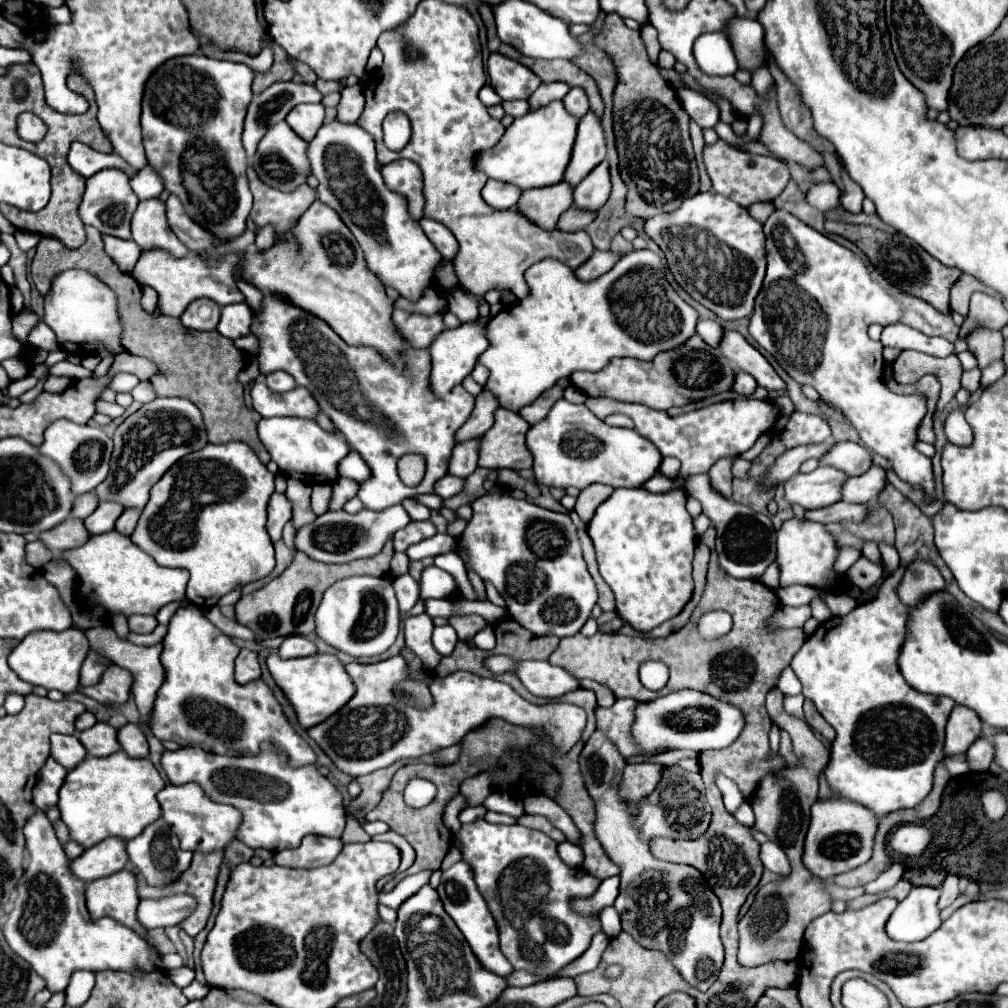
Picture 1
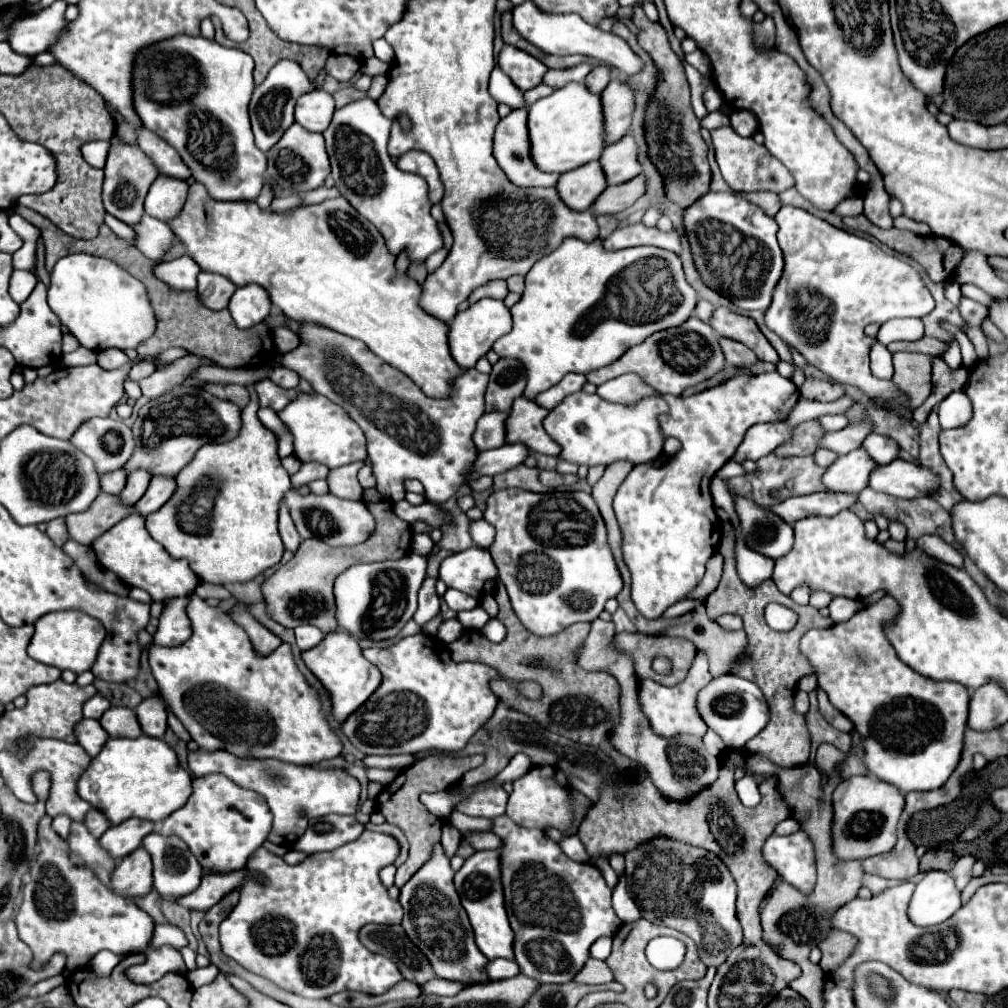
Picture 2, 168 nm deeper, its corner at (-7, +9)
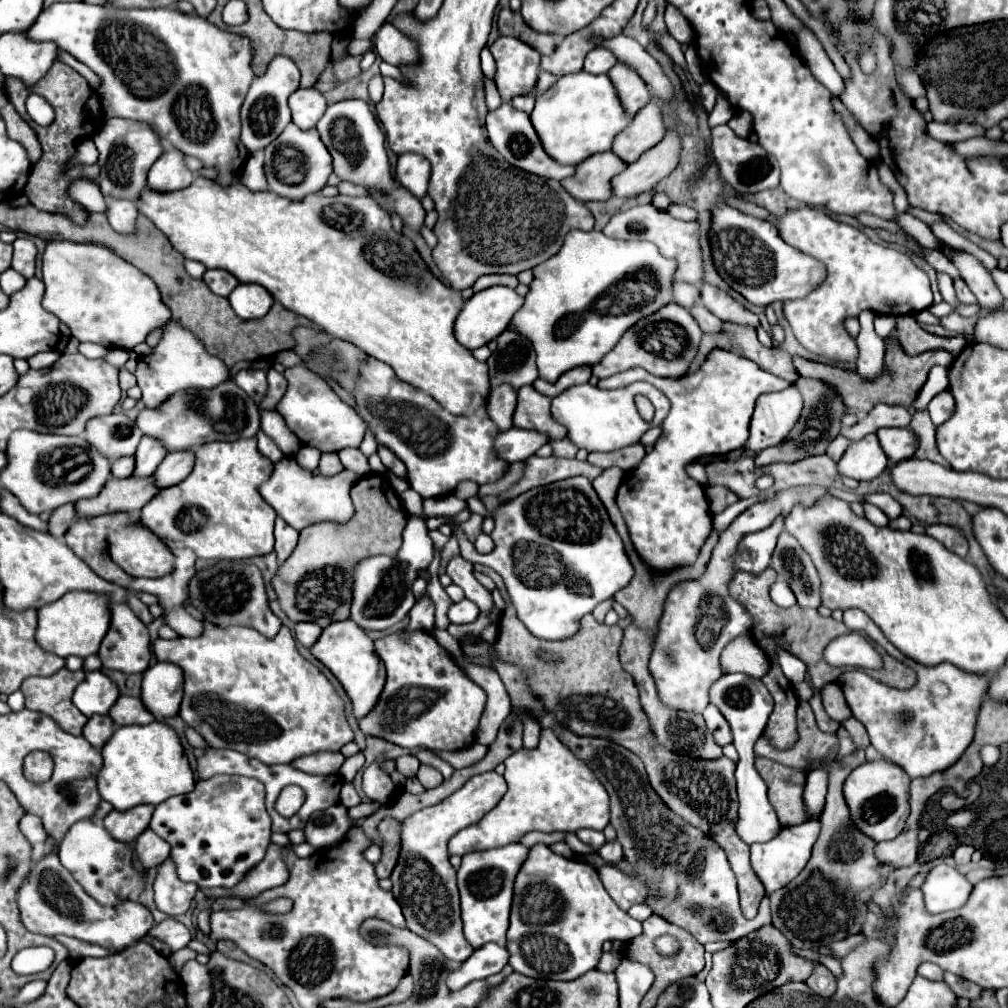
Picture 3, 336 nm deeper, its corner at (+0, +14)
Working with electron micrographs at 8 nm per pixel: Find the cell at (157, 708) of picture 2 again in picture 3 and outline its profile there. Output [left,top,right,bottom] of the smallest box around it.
[140,664,182,722]

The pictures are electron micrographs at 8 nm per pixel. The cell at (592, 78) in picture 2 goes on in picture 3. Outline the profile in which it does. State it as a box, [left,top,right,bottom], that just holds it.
[584,50,616,74]

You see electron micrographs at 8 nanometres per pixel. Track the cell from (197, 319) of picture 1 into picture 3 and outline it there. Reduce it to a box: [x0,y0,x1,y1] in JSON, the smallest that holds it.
[202,270,238,296]

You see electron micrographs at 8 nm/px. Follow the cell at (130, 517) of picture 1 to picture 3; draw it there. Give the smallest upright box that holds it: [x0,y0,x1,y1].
[154,450,194,490]

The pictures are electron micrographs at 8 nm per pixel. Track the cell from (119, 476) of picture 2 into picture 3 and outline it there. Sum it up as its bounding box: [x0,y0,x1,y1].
[110,456,134,478]

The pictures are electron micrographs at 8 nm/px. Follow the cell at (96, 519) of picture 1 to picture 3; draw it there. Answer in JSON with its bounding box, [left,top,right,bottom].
[134,436,168,478]

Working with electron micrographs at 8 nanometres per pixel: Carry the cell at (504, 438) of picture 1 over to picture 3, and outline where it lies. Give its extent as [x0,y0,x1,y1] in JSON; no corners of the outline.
[514,386,566,440]

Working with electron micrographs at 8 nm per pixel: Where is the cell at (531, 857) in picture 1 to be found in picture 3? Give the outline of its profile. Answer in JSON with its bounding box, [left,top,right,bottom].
[506,844,642,982]

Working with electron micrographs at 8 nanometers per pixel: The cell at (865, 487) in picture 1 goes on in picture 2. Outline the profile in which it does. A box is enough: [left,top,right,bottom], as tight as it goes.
[869,459,939,499]

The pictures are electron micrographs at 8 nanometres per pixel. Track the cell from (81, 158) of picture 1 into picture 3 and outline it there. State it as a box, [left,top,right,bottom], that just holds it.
[74,140,98,164]

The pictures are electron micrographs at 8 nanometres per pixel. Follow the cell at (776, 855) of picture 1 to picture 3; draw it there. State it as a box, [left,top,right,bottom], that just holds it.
[750,820,820,894]

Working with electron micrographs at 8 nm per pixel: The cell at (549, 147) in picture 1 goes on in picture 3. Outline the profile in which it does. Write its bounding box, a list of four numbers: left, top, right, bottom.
[530,70,630,164]

